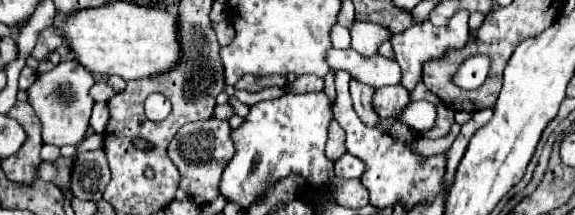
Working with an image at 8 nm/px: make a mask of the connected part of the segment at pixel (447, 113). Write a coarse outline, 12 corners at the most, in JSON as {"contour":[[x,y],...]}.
{"contour":[[438,104],[436,126],[422,134],[426,138],[440,138],[454,124],[454,110]]}

